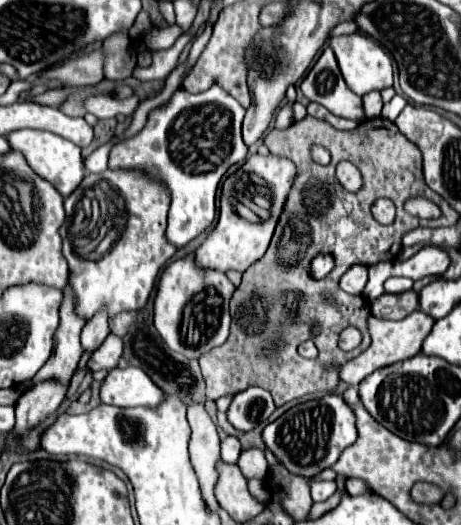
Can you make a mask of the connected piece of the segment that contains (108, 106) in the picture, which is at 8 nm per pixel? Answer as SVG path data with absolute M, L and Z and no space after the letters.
M106 95L106 97L90 97L90 101L86 101L86 109L92 115L102 115L102 119L116 117L118 113L132 115L136 105L132 105L132 103L128 103L128 105L130 107L126 107L126 103L122 103L122 99L114 99L110 95Z

